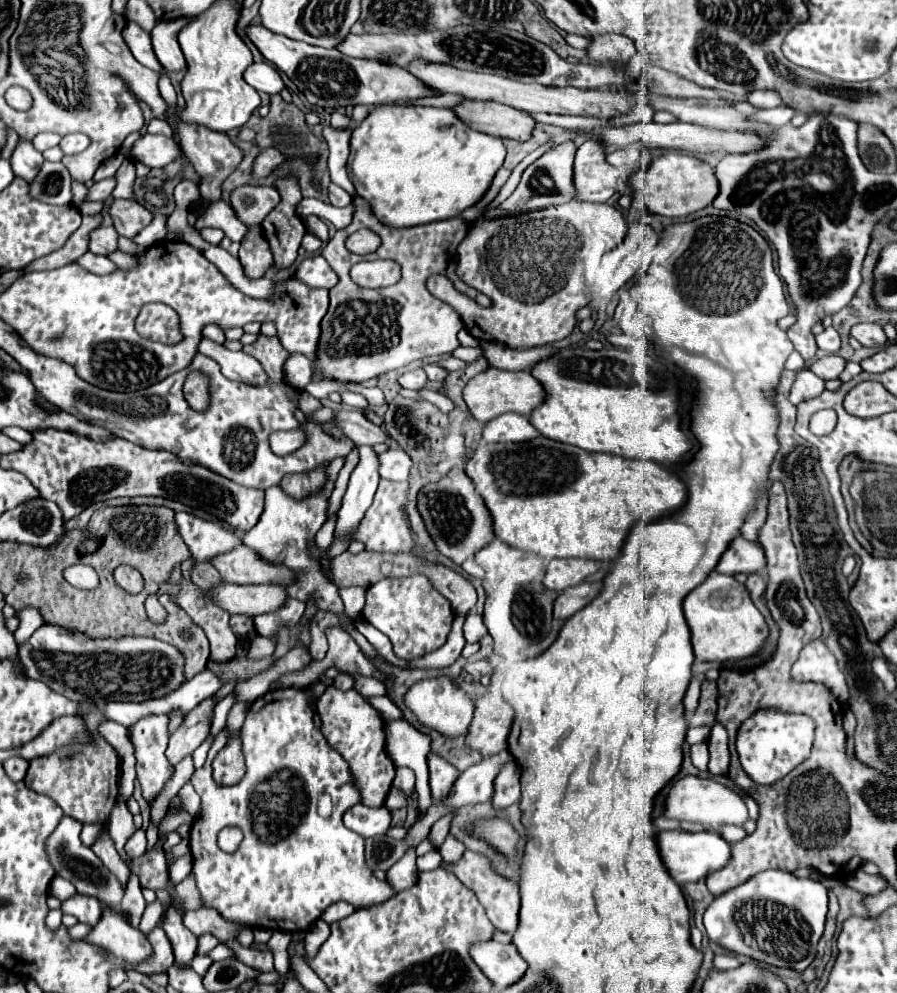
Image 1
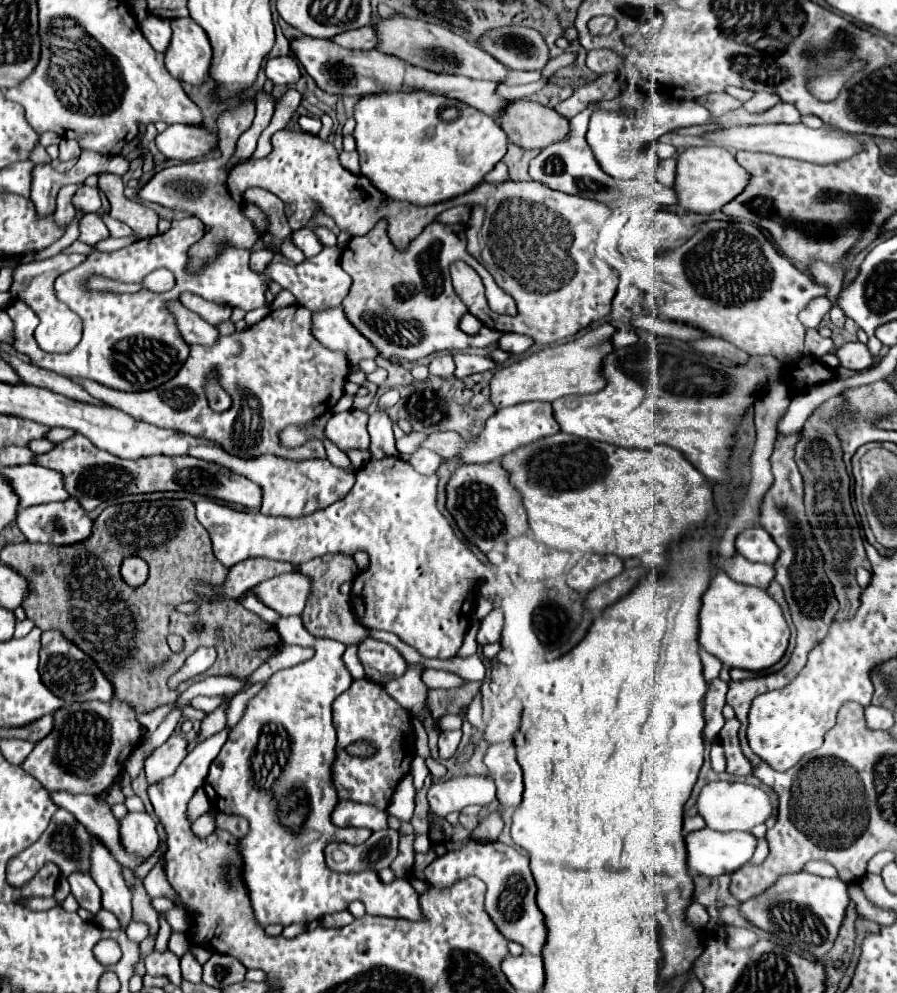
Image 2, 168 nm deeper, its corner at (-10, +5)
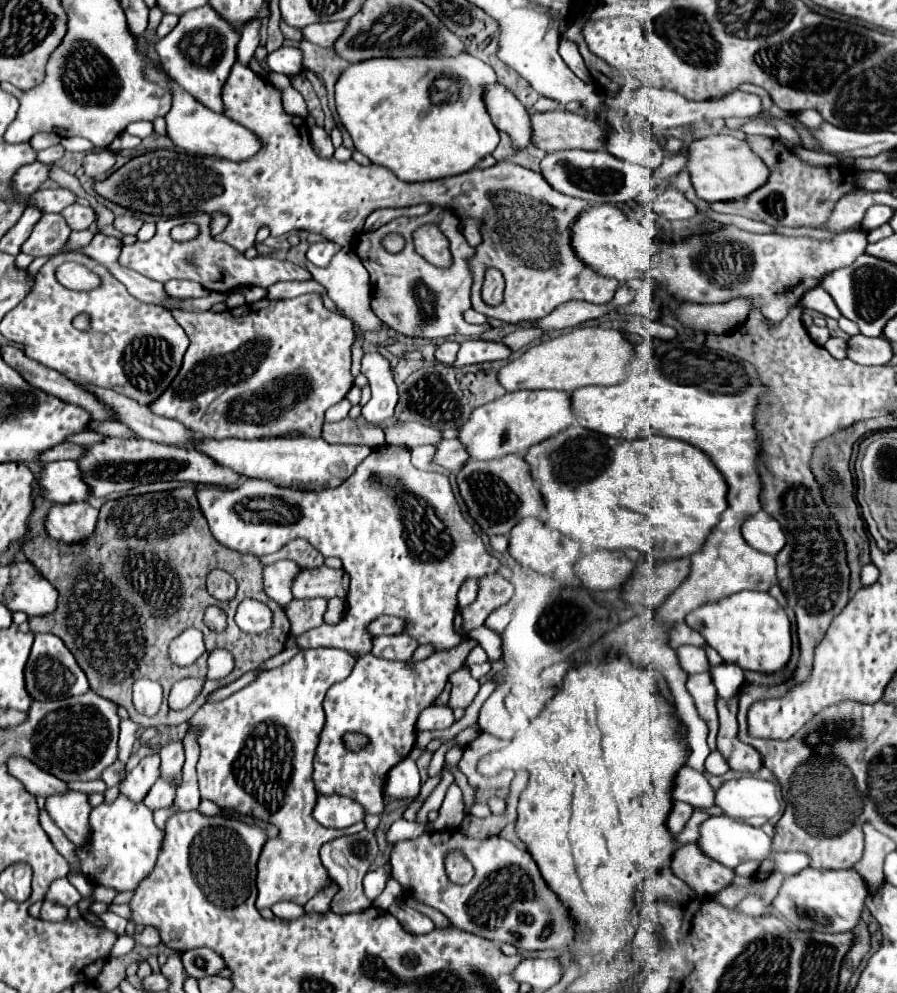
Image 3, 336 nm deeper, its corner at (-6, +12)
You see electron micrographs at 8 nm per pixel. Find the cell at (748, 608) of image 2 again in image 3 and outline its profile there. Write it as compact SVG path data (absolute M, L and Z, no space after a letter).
M740 591L728 595L728 599L720 599L720 603L704 603L704 607L686 615L686 623L698 631L726 663L740 665L742 669L774 673L788 663L792 653L788 615L778 601L764 591Z

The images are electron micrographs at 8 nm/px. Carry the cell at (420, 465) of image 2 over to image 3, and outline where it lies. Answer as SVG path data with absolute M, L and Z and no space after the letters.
M458 439L452 441L440 441L436 445L436 453L434 453L434 463L440 467L446 467L450 471L460 471L460 467L468 461L468 453L464 449L464 445Z

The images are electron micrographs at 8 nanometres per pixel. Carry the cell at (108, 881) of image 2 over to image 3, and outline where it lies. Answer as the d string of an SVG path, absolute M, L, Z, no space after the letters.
M68 791L64 795L48 797L46 809L52 815L54 823L66 833L66 837L76 847L88 845L88 839L92 837L92 827L88 827L92 807L88 803L86 793Z

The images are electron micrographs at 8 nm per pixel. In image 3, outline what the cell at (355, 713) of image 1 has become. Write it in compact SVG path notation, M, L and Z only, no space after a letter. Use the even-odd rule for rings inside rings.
M464 639L458 647L448 649L448 651L436 651L432 653L428 659L416 663L414 667L408 667L404 663L398 661L386 661L374 655L362 655L350 677L332 685L330 691L326 693L324 699L324 711L326 711L326 725L320 733L320 743L316 749L316 757L314 757L314 783L316 783L316 791L322 795L344 795L350 797L354 801L358 801L366 813L382 813L384 811L384 785L386 785L386 777L390 773L390 769L394 765L398 765L402 759L406 759L410 755L410 751L414 749L416 743L416 717L418 713L432 705L434 699L442 693L448 675L452 671L456 671L458 667L464 665L464 659L468 657L470 649L476 645L474 639ZM346 731L360 731L364 735L370 737L370 745L368 745L368 753L340 753L340 737Z

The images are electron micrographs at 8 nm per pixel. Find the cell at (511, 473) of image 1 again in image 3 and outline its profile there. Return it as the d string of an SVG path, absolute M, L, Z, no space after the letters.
M572 425L560 435L532 445L524 461L544 499L548 527L596 549L638 549L654 561L686 557L704 545L706 535L728 507L728 487L714 463L700 449L670 437L626 441Z

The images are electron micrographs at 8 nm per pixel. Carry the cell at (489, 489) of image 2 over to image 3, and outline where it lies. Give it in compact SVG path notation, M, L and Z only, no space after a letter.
M506 455L490 461L470 459L456 475L460 495L468 507L470 517L480 525L488 537L508 535L510 529L526 517L540 517L542 497L538 487L532 483L528 465L520 455Z

